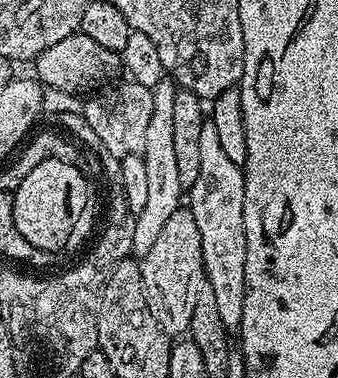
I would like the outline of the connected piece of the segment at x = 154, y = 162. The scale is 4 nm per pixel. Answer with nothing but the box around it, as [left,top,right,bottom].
[133,78,186,258]

